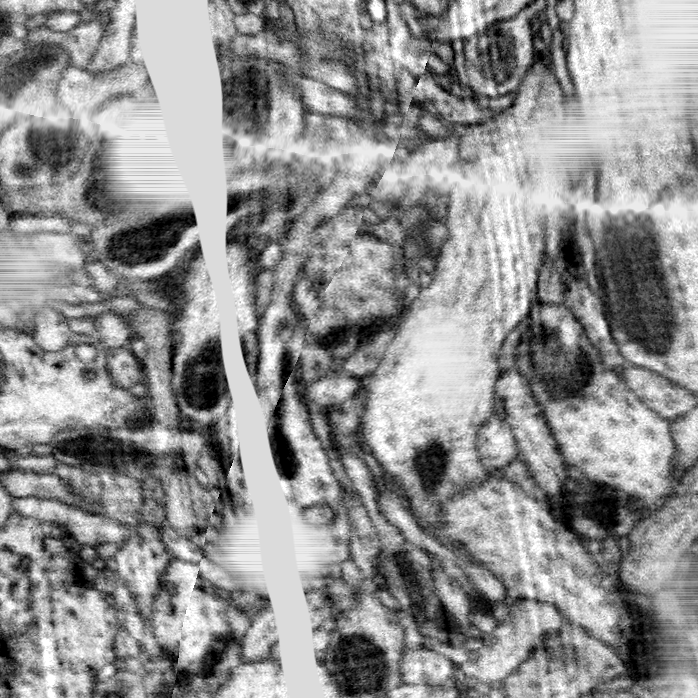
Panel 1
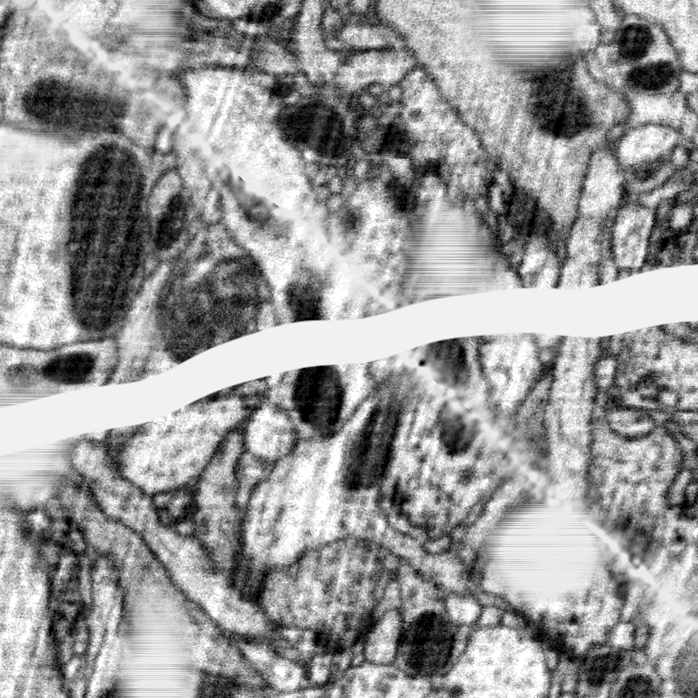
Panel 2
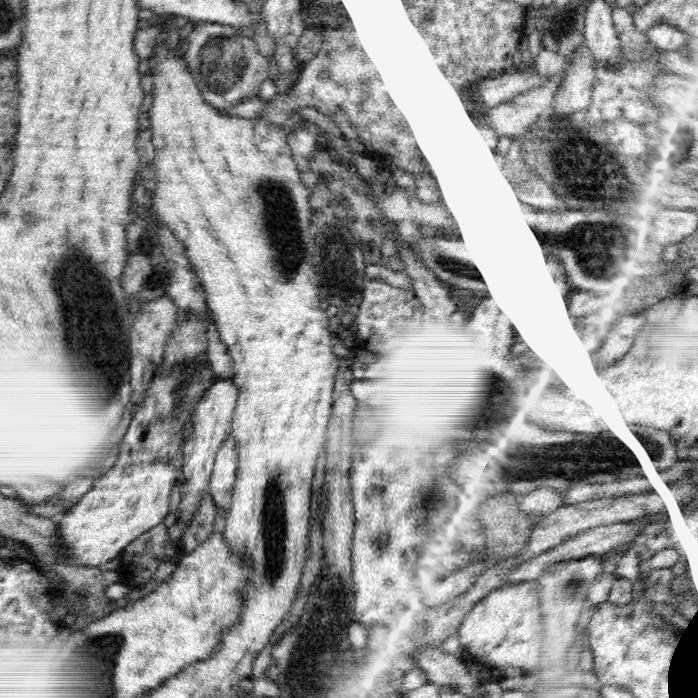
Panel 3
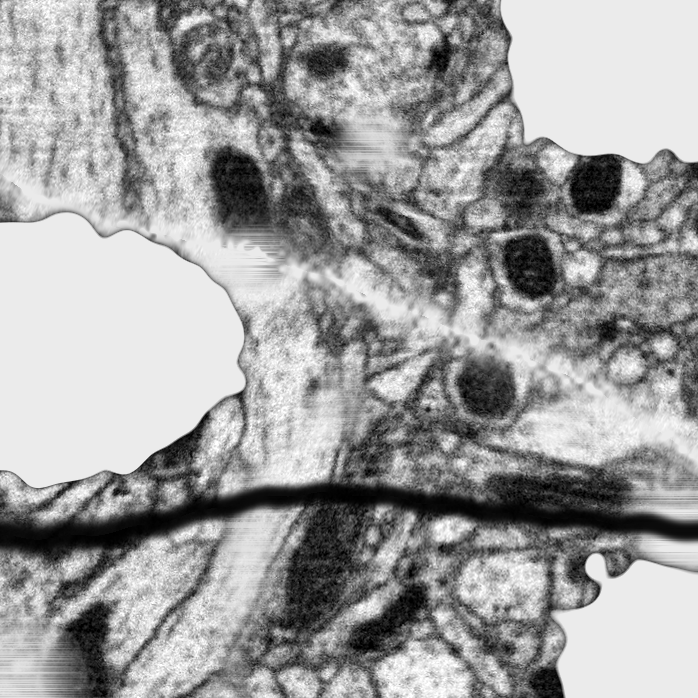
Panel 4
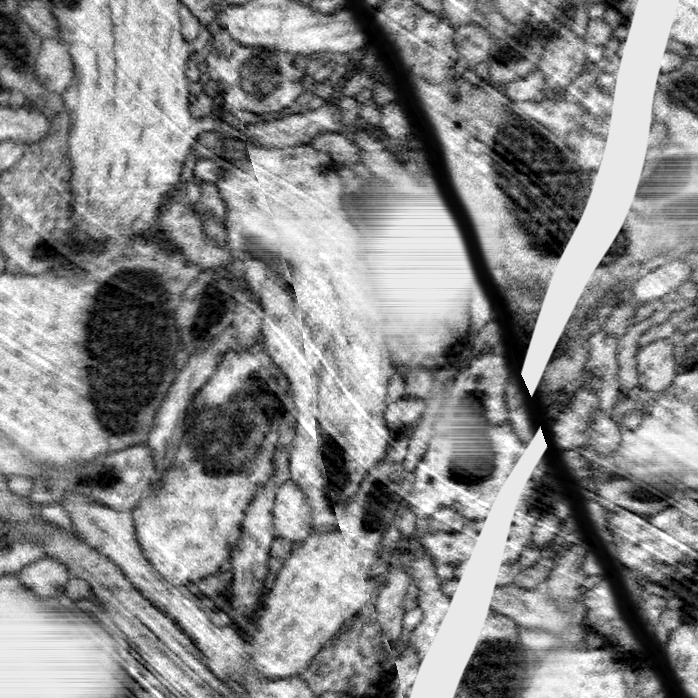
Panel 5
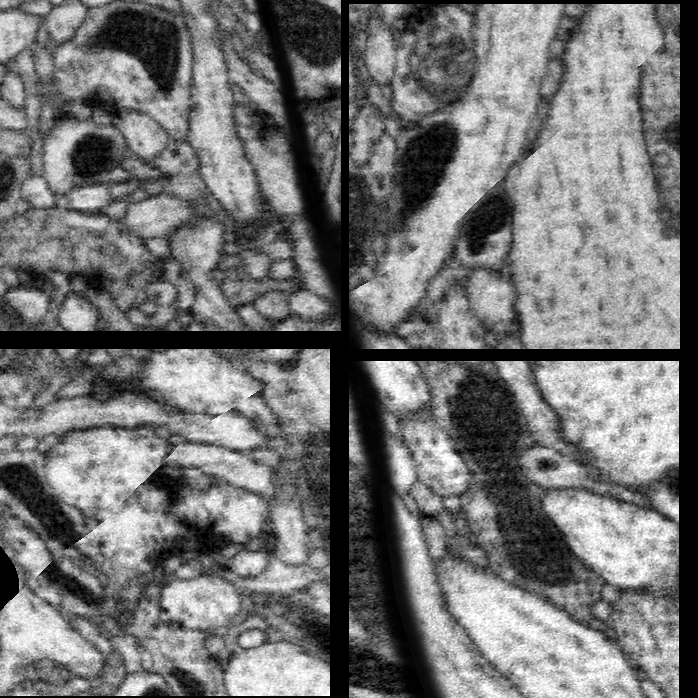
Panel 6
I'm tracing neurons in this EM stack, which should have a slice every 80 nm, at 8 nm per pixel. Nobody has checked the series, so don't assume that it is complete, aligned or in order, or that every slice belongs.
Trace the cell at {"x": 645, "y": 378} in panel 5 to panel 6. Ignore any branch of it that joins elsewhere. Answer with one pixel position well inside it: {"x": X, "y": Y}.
{"x": 79, "y": 318}

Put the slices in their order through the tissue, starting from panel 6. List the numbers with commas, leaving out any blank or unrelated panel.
6, 4, 3, 1, 5, 2

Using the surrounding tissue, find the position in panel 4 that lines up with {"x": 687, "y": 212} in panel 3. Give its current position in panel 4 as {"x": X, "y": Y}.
{"x": 599, "y": 250}

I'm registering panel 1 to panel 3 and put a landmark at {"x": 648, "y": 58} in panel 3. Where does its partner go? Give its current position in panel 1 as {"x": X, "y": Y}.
{"x": 73, "y": 45}

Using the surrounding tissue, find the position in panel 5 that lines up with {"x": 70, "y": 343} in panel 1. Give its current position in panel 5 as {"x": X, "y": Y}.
{"x": 644, "y": 385}

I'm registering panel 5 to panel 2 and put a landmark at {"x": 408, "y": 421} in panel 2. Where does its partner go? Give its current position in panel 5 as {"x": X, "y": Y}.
{"x": 415, "y": 469}

